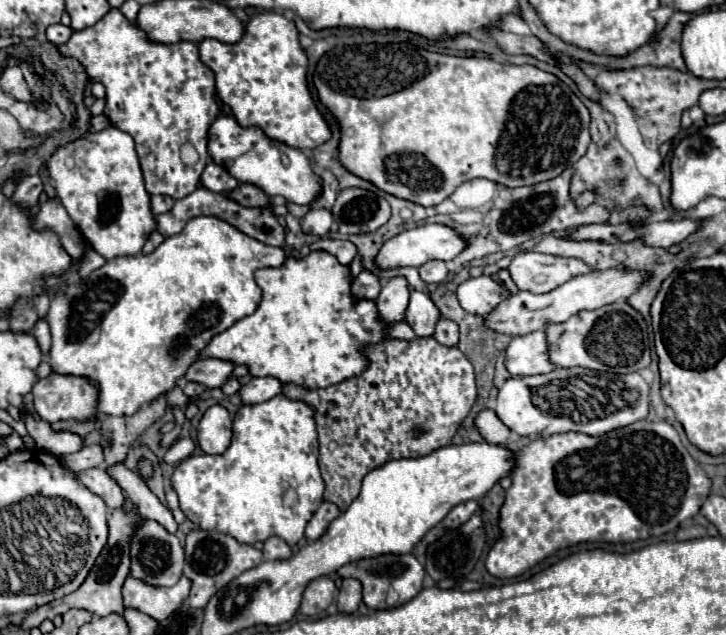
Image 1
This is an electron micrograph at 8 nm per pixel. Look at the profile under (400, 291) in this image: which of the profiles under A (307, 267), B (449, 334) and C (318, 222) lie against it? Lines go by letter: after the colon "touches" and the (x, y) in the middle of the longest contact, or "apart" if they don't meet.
A: touches (381, 319)
B: apart
C: apart

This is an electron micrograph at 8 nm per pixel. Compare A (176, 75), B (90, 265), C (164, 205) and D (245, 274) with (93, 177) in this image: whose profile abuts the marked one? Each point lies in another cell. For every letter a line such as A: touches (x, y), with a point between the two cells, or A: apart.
A: touches (136, 154)
B: touches (98, 253)
C: touches (151, 208)
D: touches (123, 255)

